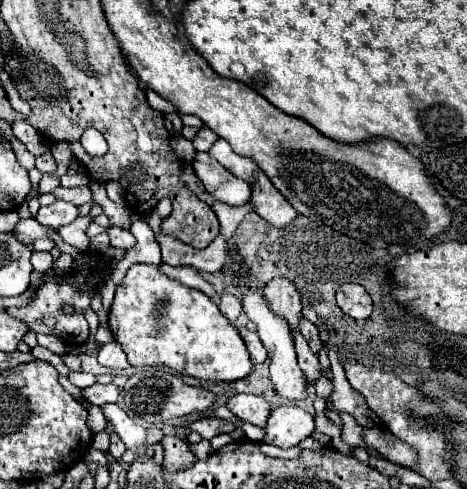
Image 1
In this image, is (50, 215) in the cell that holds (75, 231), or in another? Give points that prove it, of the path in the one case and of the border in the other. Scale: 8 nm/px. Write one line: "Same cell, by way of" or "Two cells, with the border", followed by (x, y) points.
Two cells, with the border (57, 230), (73, 222), (80, 215)

